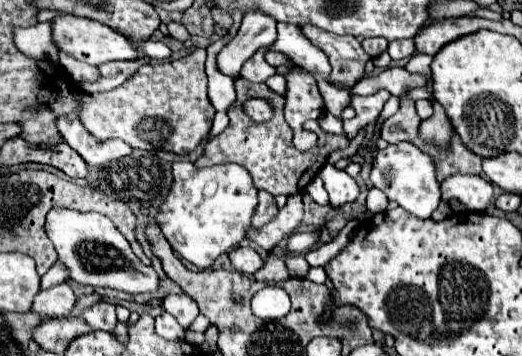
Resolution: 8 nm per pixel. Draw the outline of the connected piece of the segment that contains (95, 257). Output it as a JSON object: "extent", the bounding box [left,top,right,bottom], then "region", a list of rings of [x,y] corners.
{"extent":[46,208,158,294],"region":[[[52,208],[46,216],[46,234],[54,244],[58,260],[68,268],[70,280],[78,284],[116,288],[126,294],[154,292],[158,288],[158,274],[154,268],[144,266],[134,256],[126,238],[102,214],[82,214],[68,208]]]}

